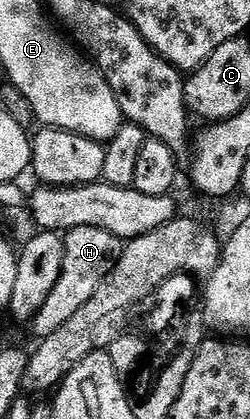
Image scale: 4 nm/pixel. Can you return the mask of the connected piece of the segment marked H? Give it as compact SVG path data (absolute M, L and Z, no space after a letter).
M76 227L64 232L65 256L63 257L62 275L55 289L47 297L43 307L39 309L31 322L31 328L38 340L51 337L55 329L60 329L88 299L95 294L95 289L103 285L103 277L111 273L111 269L119 261L123 240L107 233L102 227Z

